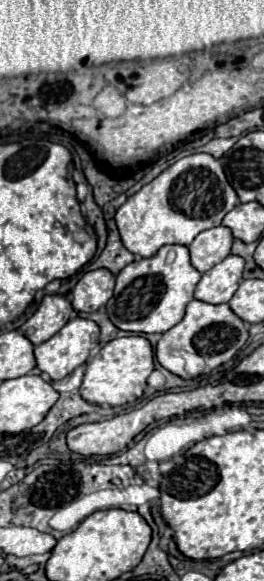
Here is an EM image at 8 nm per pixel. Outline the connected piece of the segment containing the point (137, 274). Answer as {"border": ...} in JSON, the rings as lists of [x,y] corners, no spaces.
{"border":[[[166,244],[156,256],[134,260],[118,272],[114,296],[106,304],[106,314],[120,330],[164,334],[184,318],[186,304],[194,298],[192,294],[200,276],[202,274],[190,264],[186,246]]]}

